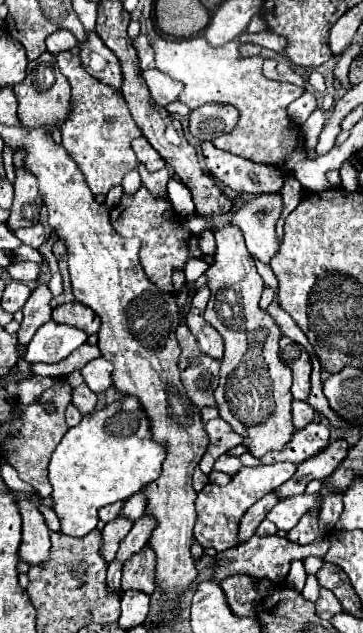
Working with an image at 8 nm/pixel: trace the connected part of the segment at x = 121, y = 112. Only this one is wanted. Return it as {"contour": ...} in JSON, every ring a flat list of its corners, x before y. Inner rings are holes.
{"contour":[[69,50,57,54,57,66,71,84,71,110,61,126,63,146,77,162,93,194,107,194,113,186,119,186,123,176,137,168,137,156,131,148,131,140,141,136,141,128,133,122,125,100,119,90,105,86,93,78,79,62,79,56]]}

